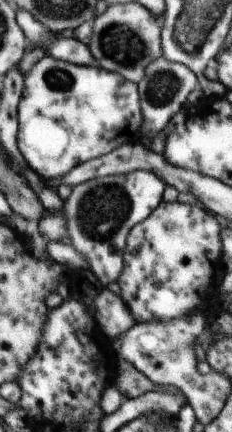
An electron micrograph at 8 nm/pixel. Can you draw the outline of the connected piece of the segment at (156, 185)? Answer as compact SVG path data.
M132 171L131 173L108 175L87 180L73 186L70 196L63 201L64 218L68 226L69 243L74 246L78 254L84 256L91 272L96 276L96 281L101 286L107 286L112 282L118 282L122 270L124 270L124 249L126 248L128 234L139 222L146 220L160 202L162 192L167 184L154 172Z

